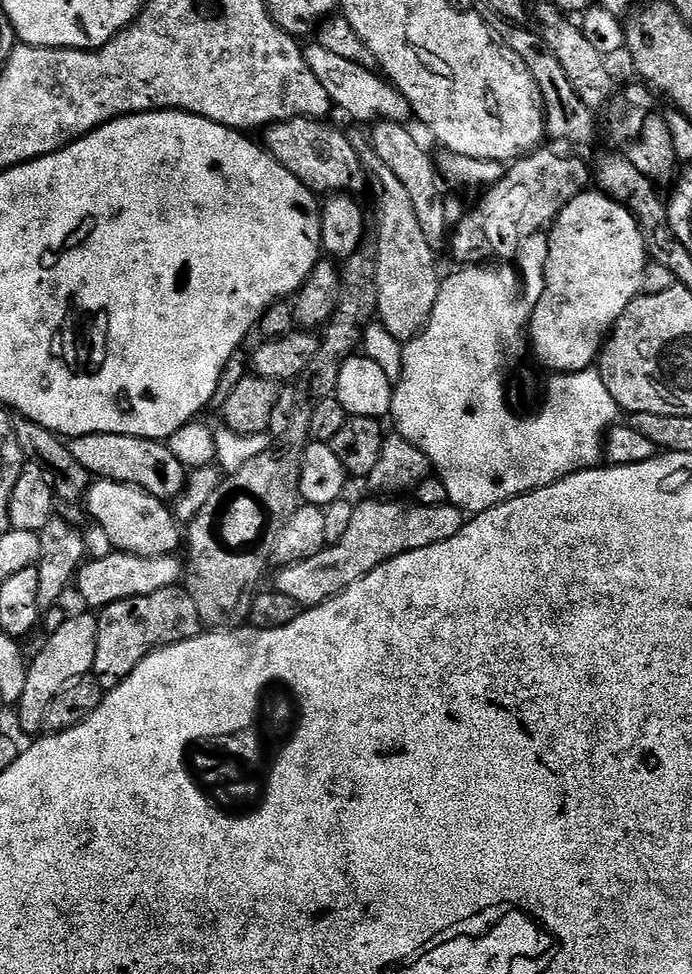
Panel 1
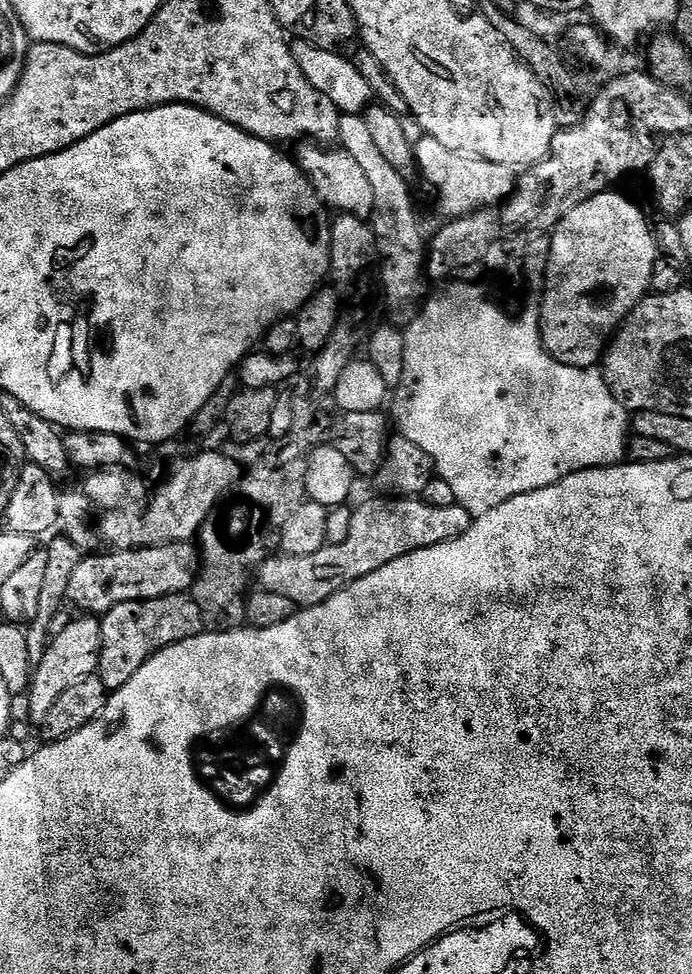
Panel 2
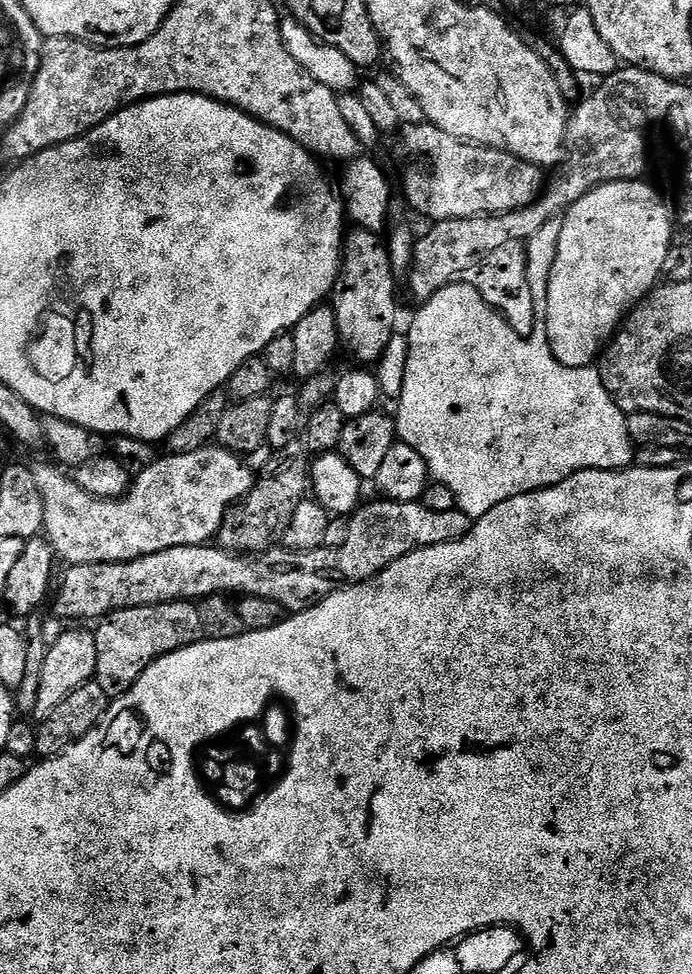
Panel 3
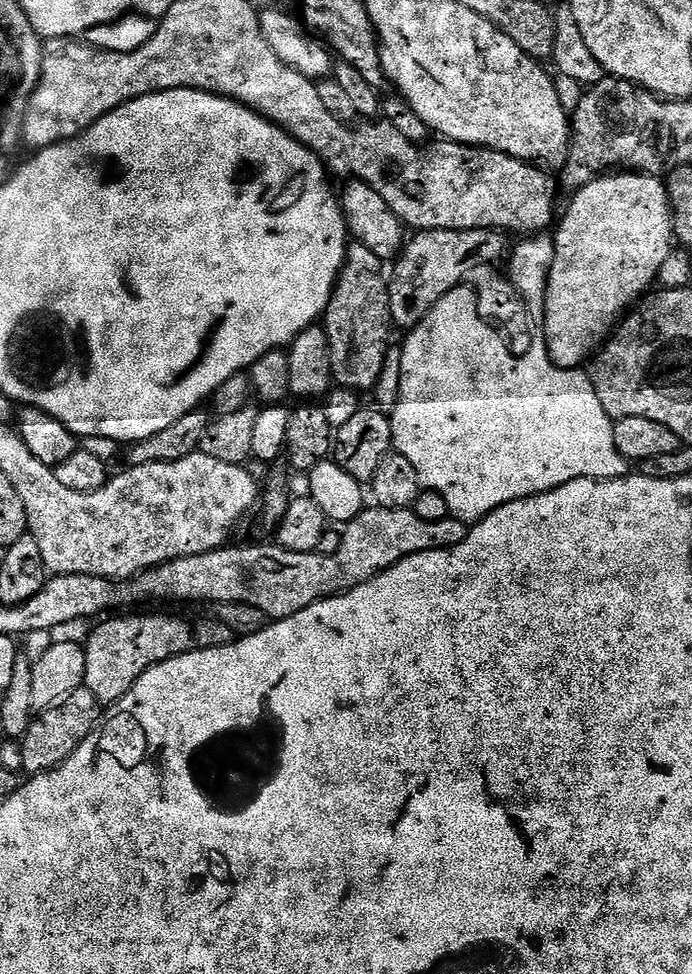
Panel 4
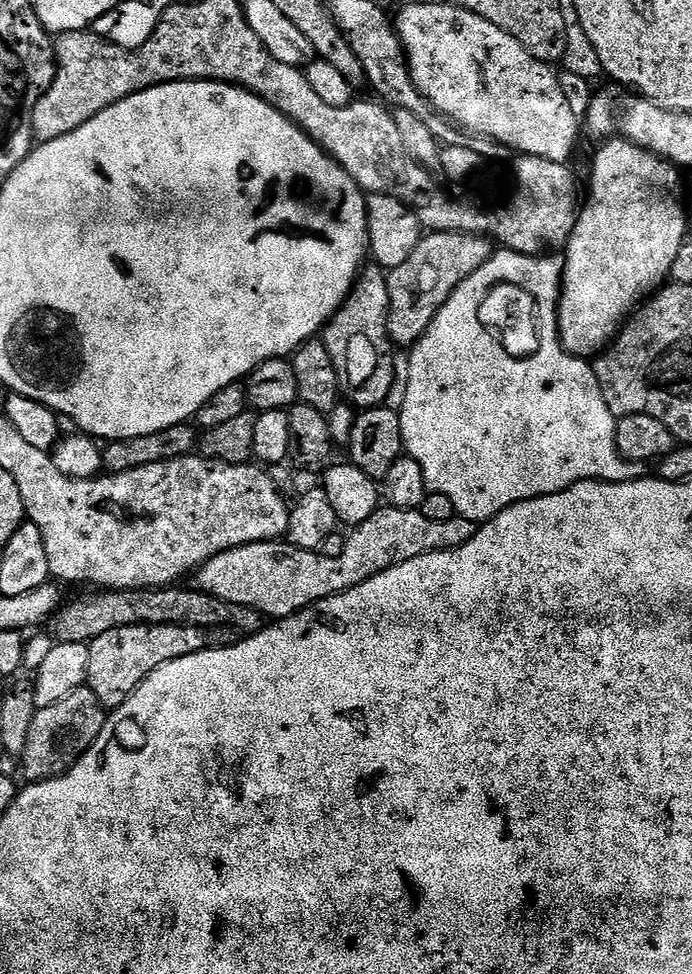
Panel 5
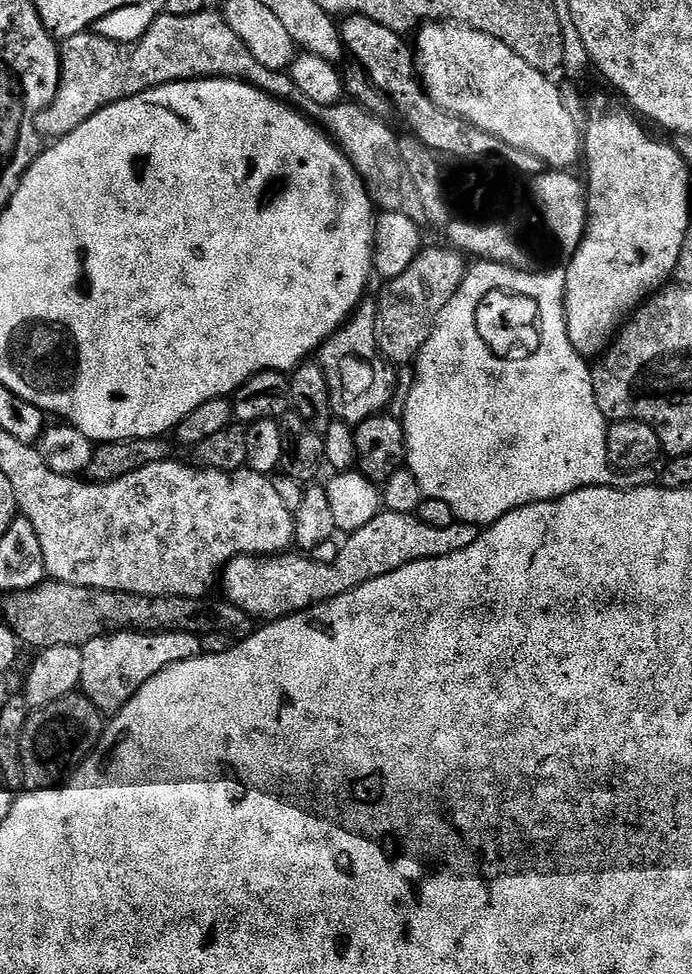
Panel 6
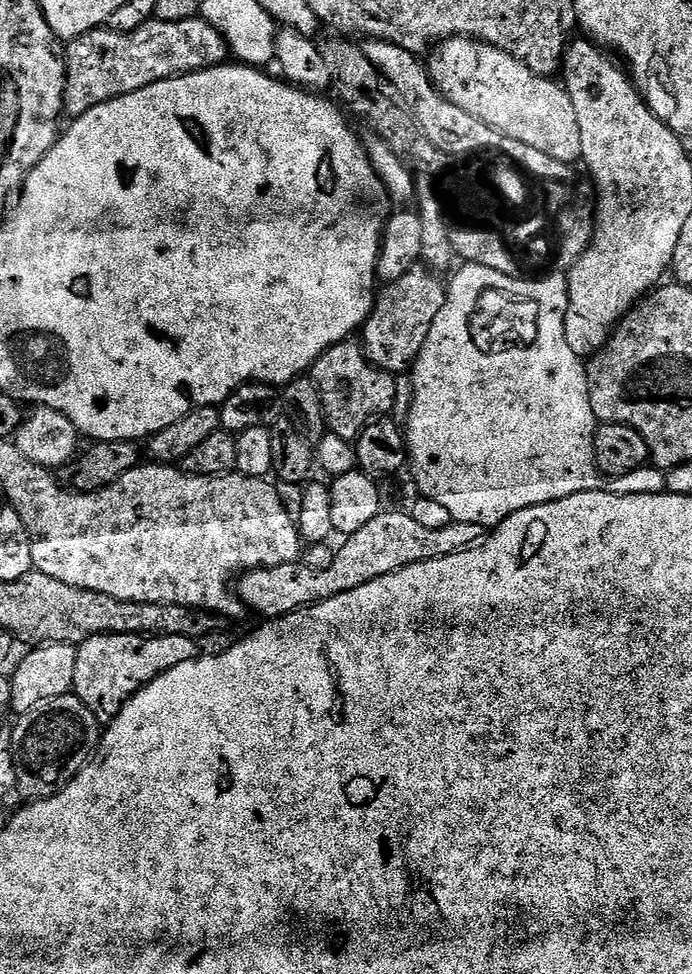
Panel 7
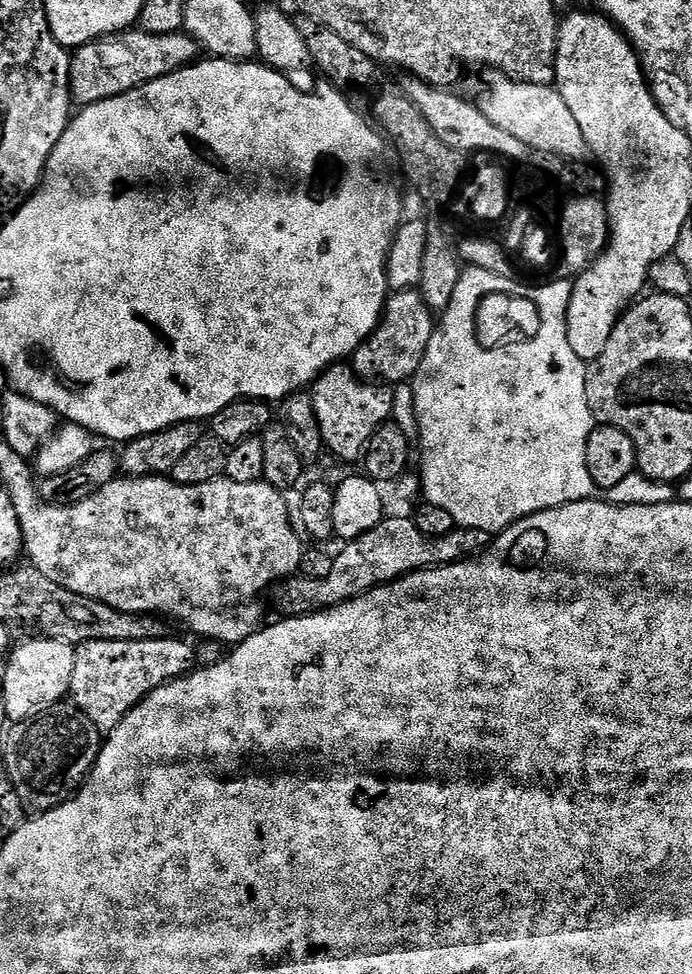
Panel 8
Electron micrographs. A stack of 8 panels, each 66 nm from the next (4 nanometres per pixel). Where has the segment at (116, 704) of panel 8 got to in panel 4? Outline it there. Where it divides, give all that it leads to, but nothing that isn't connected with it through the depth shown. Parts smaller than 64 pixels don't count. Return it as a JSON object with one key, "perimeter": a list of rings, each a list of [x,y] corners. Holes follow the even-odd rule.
{"perimeter":[[[119,616],[100,622],[105,624],[98,625],[88,644],[83,645],[86,654],[84,687],[104,706],[111,706],[121,700],[136,685],[138,678],[146,674],[146,670],[193,651],[195,644],[192,643],[196,640],[191,626],[176,616]]]}

